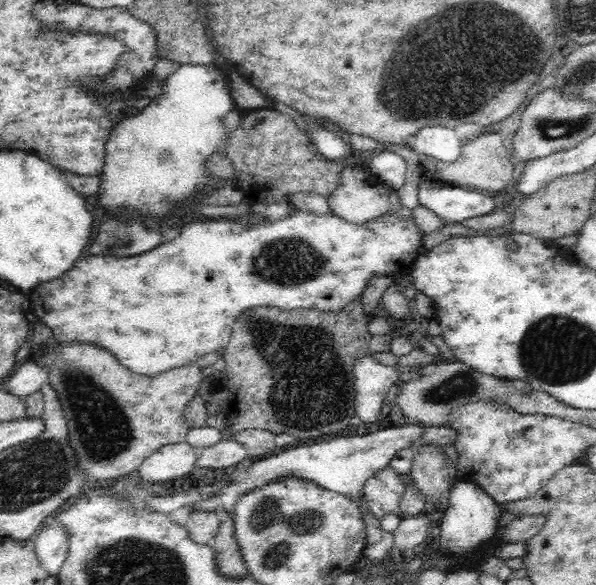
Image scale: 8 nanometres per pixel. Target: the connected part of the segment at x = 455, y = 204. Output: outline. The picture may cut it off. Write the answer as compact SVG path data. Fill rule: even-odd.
M436 183L421 184L419 204L433 210L446 222L462 222L466 219L486 216L494 208L494 197L460 188L450 189Z

